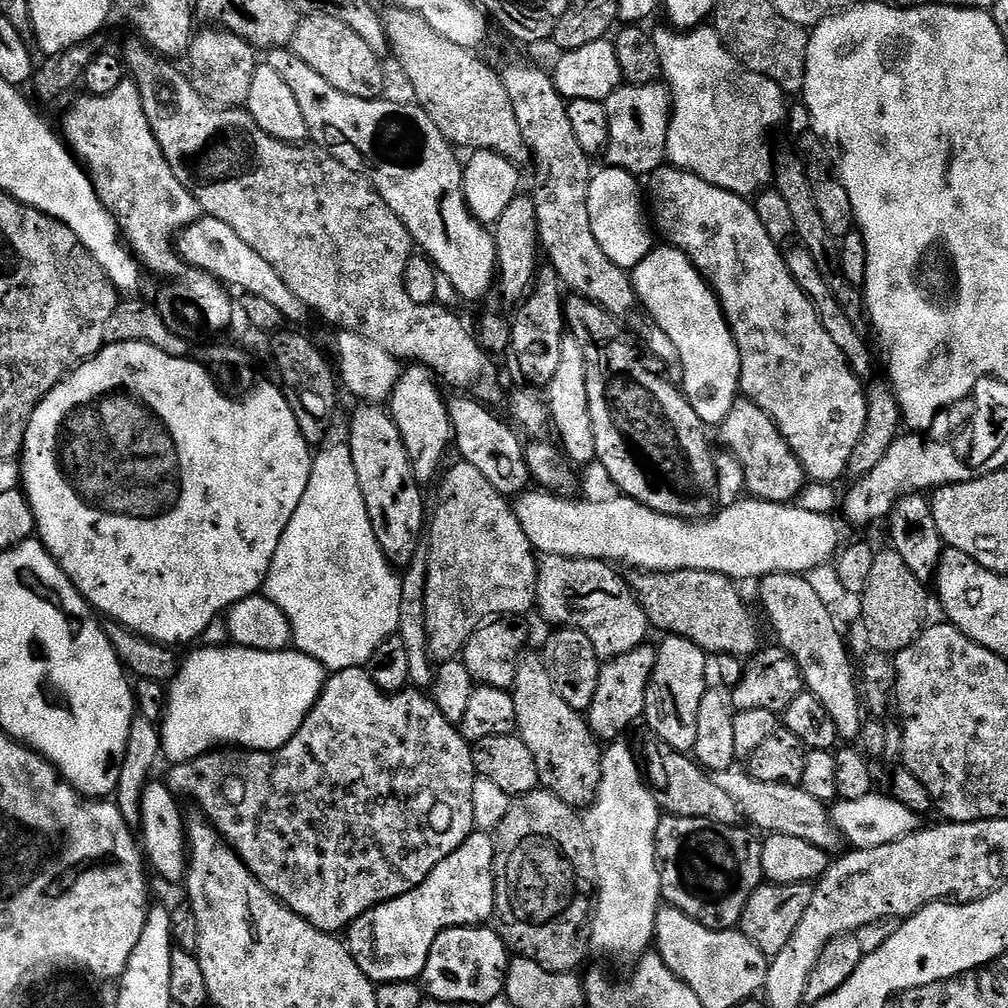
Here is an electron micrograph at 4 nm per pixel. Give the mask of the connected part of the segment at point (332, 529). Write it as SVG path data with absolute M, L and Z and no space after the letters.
M347 443L330 444L321 447L313 455L310 482L306 486L306 494L302 494L302 502L298 502L298 510L294 510L294 518L290 518L290 522L278 542L278 550L274 550L274 562L270 562L270 570L264 579L262 592L263 595L270 598L270 602L274 602L274 606L278 606L278 610L282 610L282 614L286 614L292 627L292 644L295 651L314 658L326 670L341 672L347 668L359 668L367 665L368 659L374 654L374 650L378 650L378 646L382 646L384 639L397 635L398 606L402 602L402 594L400 593L400 576L397 569L389 564L387 558L384 557L384 551L378 546L378 538L374 538L374 526L370 526L366 498L362 498L358 474L354 474L354 458L350 458Z

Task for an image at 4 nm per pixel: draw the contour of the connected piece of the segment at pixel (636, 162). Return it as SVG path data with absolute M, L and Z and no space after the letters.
M625 83L604 101L604 109L610 122L606 157L608 156L607 163L611 167L621 168L637 178L644 178L665 163L672 102L663 83Z

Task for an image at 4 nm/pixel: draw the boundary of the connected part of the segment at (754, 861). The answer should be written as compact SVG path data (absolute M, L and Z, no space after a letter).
M661 815L656 831L661 897L702 926L719 932L735 929L750 894L764 880L761 841L755 835L755 831L744 826Z

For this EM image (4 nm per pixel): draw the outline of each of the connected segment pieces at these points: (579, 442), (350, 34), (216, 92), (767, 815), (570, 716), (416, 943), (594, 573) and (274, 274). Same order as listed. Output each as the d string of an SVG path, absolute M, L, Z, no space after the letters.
M571 334L565 335L562 352L558 354L558 366L554 369L554 376L547 382L546 403L550 424L554 432L556 428L563 455L576 466L593 463L596 460L596 451L590 422L590 400L586 398L586 358L582 358L582 346L578 346Z
M315 14L305 15L294 34L290 48L298 54L298 58L302 58L302 62L306 62L306 66L310 66L310 70L318 70L318 74L322 74L322 78L326 78L326 82L330 82L334 90L342 90L342 94L350 94L354 98L367 100L378 100L385 95L381 57L376 56L374 50L370 50L370 46L366 46L366 42L362 42L362 38L354 34L354 30L350 30L346 22L338 22L338 18Z
M208 26L203 30L205 32L197 31L193 35L192 46L186 53L186 60L192 63L190 79L194 90L198 90L209 105L244 108L250 98L250 86L258 67L257 49L219 26Z
M740 766L711 773L711 778L731 798L734 806L738 806L741 817L745 821L749 820L747 823L753 829L764 834L790 834L790 838L802 838L829 854L841 851L842 837L832 825L829 805L806 794L804 788L795 784L758 782L758 778L754 778Z
M528 654L521 659L516 684L510 691L514 698L516 732L530 746L530 754L534 754L541 785L573 808L587 809L600 788L602 755L601 745L588 728L587 719L554 690L554 682L539 655Z
M473 831L472 835L466 838L466 842L462 842L462 846L458 846L458 850L454 850L446 858L442 858L442 862L438 862L438 866L434 866L434 870L430 870L428 877L417 888L410 890L406 894L402 894L398 898L388 900L385 904L379 904L377 908L372 909L371 912L362 914L353 924L349 924L346 929L348 952L354 958L354 962L358 962L362 974L366 974L369 980L375 982L377 985L389 984L390 982L406 982L407 980L413 982L419 981L421 974L424 973L426 958L430 958L430 946L434 946L438 934L442 934L445 928L471 928L473 926L487 925L493 919L496 910L496 879L494 878L495 853L496 841L487 831Z
M544 556L539 561L536 574L535 607L552 623L552 626L577 628L590 638L594 650L604 660L612 660L616 656L634 650L639 644L649 639L650 625L638 598L632 592L632 585L616 572L611 563L602 560L583 560L582 558L566 558L565 556Z
M201 215L199 220L180 229L174 243L189 268L210 273L229 289L240 288L241 293L264 298L270 302L270 306L281 311L285 321L300 320L309 315L308 307L296 297L294 290L290 290L290 286L286 286L286 282L278 278L278 270L274 270L274 266L270 266L270 262L266 262L266 258L262 258L258 250L246 246L246 242L242 242L242 238L238 238L238 234L234 234L233 228L226 226L226 222L218 222L218 218L213 216Z

